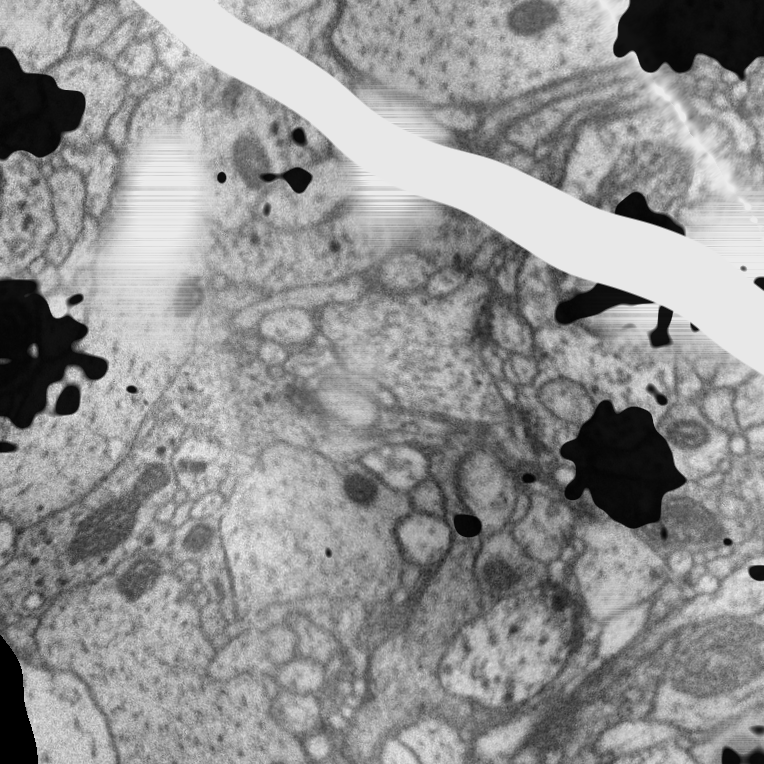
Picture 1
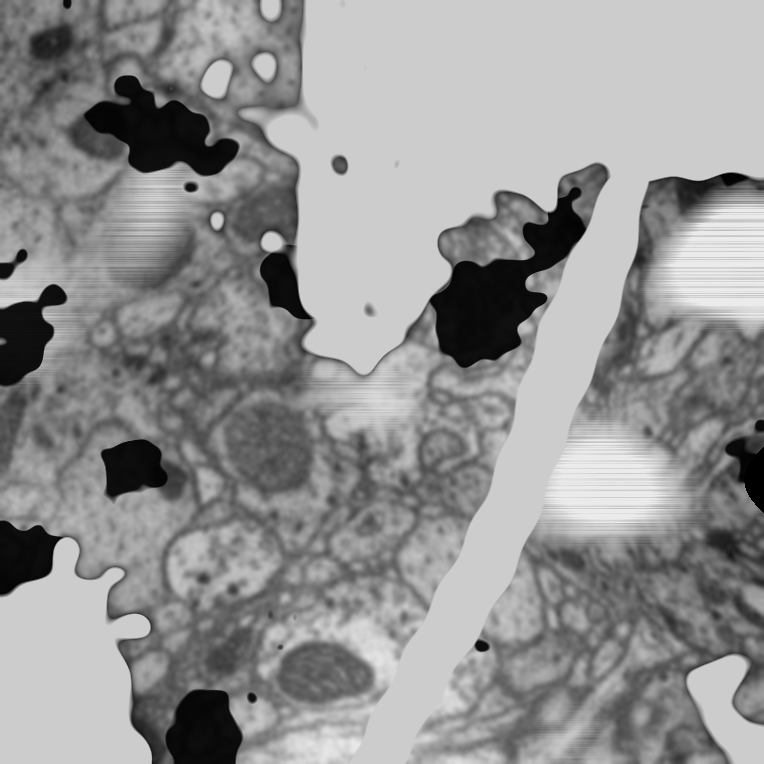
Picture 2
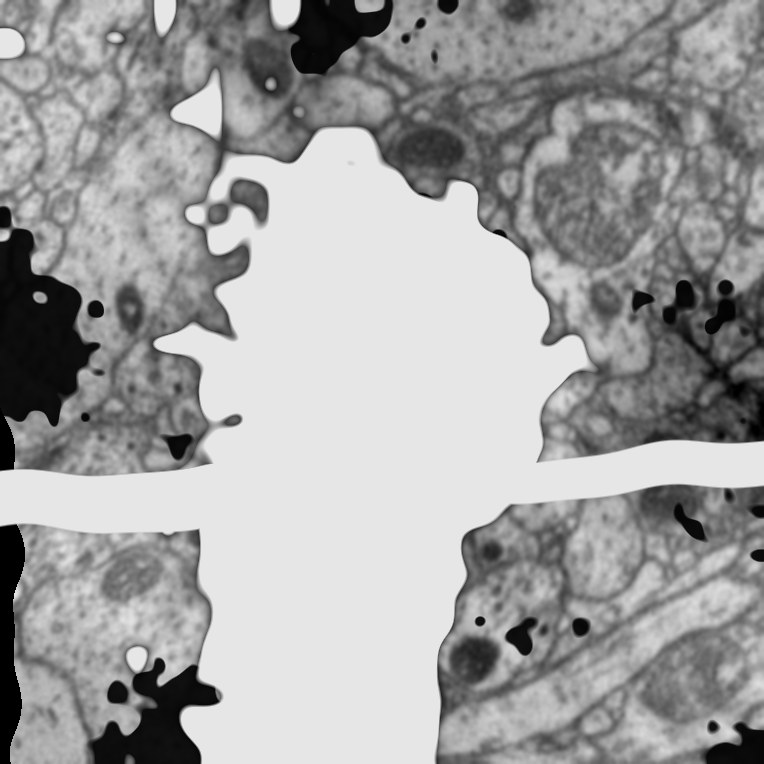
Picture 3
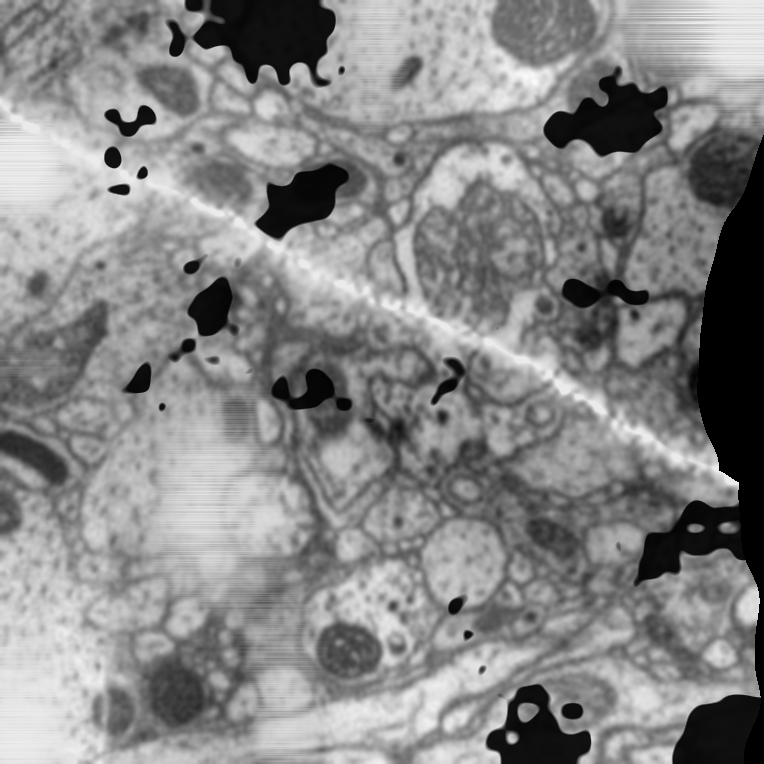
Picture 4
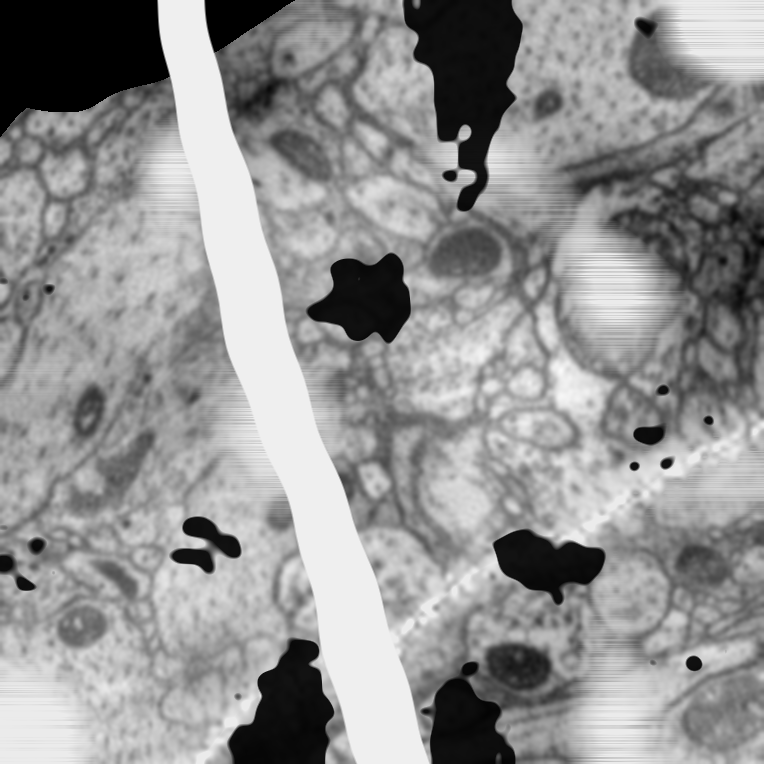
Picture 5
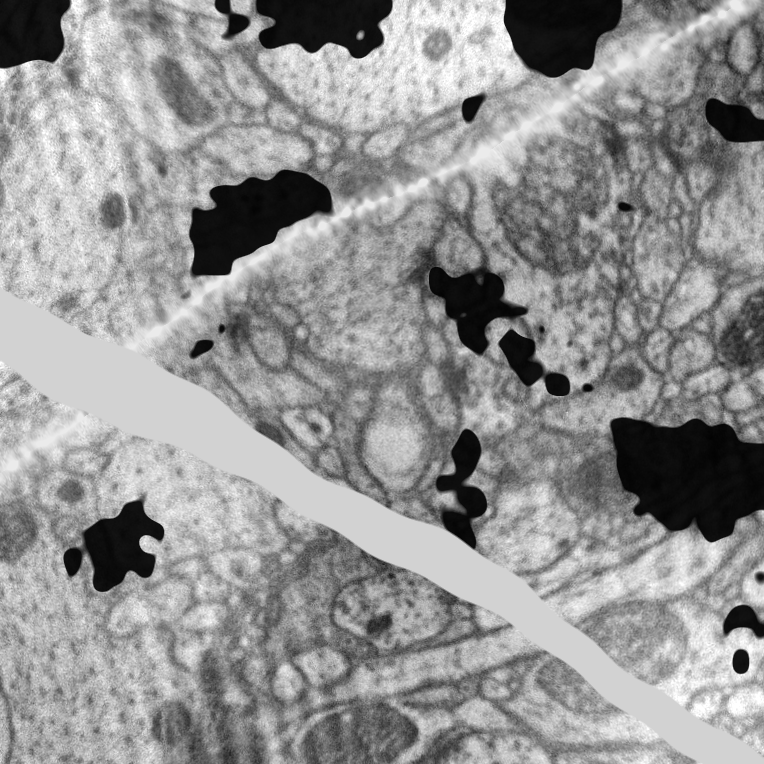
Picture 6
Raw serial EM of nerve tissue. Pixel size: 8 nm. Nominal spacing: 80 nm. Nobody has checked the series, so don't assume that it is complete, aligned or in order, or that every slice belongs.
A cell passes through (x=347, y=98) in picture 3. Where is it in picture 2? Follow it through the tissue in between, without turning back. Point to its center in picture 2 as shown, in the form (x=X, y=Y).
(x=222, y=180)

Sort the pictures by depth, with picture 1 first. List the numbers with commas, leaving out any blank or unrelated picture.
1, 6, 3, 5, 4, 2

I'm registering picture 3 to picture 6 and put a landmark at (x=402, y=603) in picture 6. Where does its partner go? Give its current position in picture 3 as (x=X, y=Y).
(x=502, y=621)

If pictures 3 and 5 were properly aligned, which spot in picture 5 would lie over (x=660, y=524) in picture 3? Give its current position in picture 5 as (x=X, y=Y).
(x=686, y=585)

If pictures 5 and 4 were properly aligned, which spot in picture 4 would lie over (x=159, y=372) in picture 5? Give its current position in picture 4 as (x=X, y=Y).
(x=100, y=271)

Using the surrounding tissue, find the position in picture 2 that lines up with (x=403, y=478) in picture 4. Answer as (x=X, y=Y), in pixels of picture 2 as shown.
(x=367, y=495)

